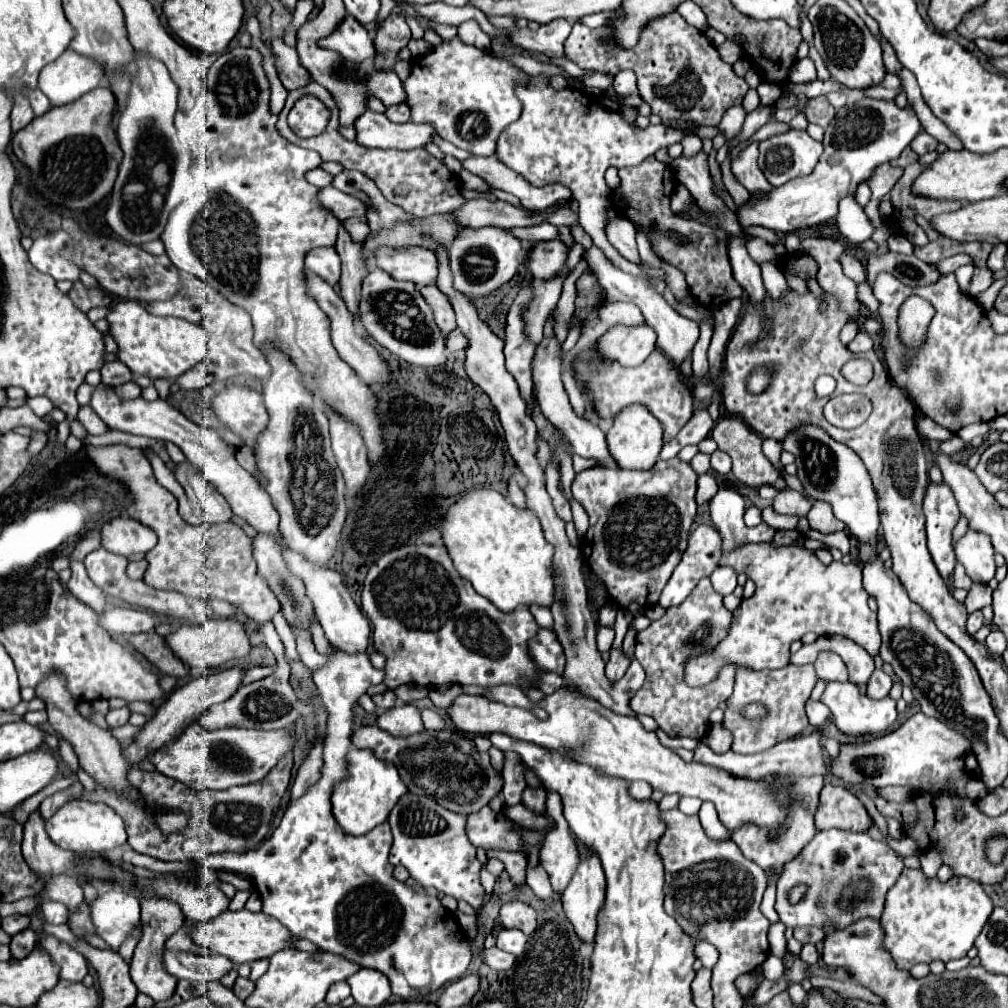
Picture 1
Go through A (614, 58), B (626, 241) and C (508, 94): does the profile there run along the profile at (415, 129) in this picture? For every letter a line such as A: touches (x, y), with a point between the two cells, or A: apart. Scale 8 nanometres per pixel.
A: apart
B: apart
C: touches (425, 122)

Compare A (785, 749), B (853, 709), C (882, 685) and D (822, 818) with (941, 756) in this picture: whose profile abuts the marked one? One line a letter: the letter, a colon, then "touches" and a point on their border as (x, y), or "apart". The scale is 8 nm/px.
A: touches (828, 769)
B: touches (886, 732)
C: apart
D: touches (842, 784)

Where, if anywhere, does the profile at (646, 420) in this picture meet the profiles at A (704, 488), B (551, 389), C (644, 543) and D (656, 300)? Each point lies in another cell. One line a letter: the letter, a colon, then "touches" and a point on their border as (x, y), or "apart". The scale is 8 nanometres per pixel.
A: apart
B: touches (608, 448)
C: touches (637, 469)
D: apart

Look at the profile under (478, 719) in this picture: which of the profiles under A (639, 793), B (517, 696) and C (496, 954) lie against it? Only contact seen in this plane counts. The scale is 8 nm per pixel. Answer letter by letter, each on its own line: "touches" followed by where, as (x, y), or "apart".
A: touches (644, 781)
B: touches (520, 706)
C: apart

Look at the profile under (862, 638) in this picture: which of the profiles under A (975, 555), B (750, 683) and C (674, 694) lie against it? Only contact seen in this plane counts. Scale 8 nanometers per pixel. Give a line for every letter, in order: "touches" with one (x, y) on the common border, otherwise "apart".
A: apart
B: touches (763, 669)
C: touches (707, 652)

